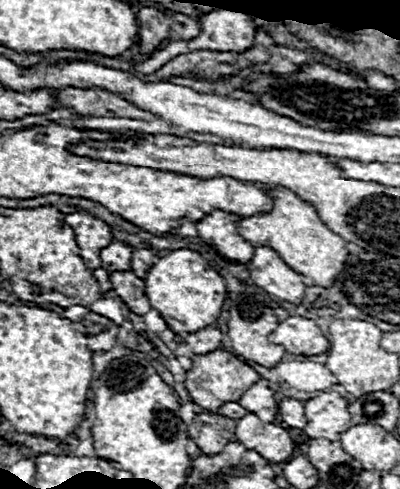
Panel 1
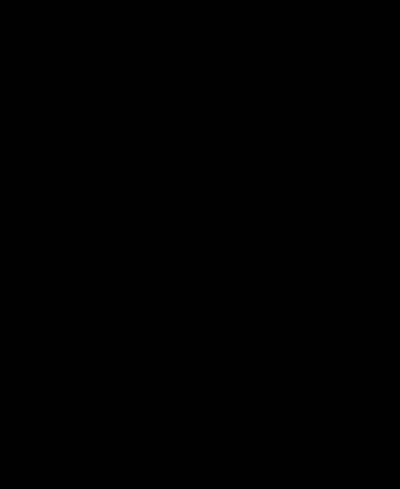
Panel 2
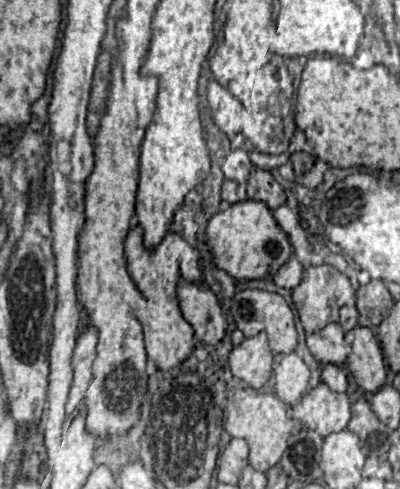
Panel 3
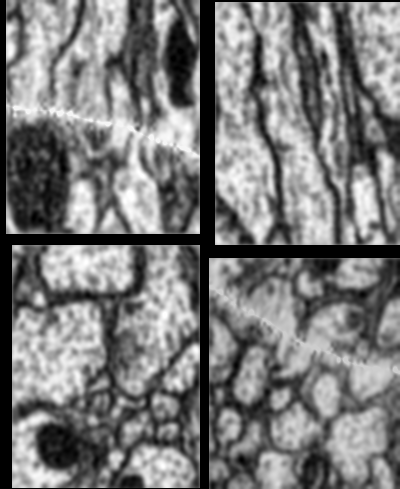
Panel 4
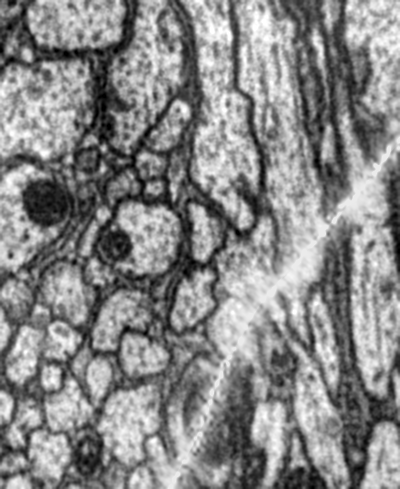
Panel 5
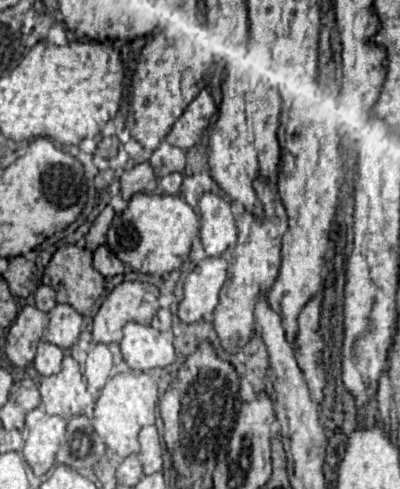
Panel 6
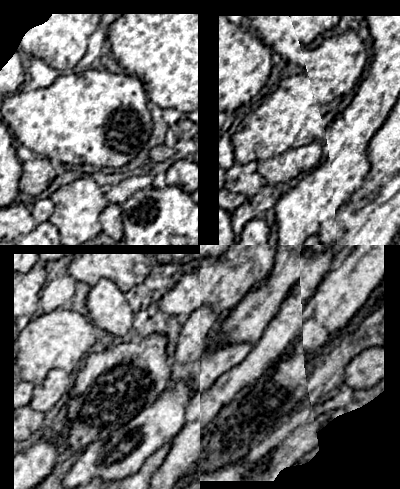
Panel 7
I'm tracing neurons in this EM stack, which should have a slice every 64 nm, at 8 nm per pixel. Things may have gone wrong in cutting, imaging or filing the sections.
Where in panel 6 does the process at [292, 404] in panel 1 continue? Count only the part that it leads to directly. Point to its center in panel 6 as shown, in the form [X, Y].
[48, 358]

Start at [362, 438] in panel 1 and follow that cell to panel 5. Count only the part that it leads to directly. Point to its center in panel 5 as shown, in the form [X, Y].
[50, 453]

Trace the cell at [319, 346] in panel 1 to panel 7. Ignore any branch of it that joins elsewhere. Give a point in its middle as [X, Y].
[107, 307]

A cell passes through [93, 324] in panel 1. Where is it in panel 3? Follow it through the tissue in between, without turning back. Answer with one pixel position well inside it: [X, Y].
[302, 163]

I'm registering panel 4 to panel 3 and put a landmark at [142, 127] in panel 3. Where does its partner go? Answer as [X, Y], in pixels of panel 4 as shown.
[273, 146]

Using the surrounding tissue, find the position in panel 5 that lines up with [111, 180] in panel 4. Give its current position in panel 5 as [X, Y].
[296, 415]

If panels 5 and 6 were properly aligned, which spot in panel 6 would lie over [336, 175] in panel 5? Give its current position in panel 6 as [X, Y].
[353, 185]

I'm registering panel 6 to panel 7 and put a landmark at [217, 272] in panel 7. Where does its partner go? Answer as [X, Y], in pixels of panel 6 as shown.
[245, 249]

